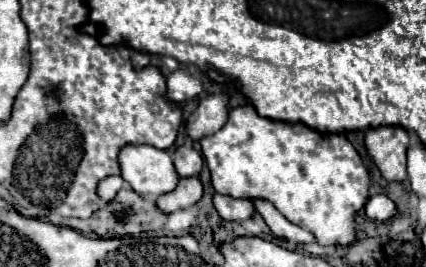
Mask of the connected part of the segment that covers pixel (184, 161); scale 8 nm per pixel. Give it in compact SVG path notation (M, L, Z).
M185 144L181 148L175 150L175 156L173 156L173 162L175 162L175 168L177 168L177 174L181 178L189 178L189 176L199 176L201 174L201 168L203 168L203 158L201 154Z

